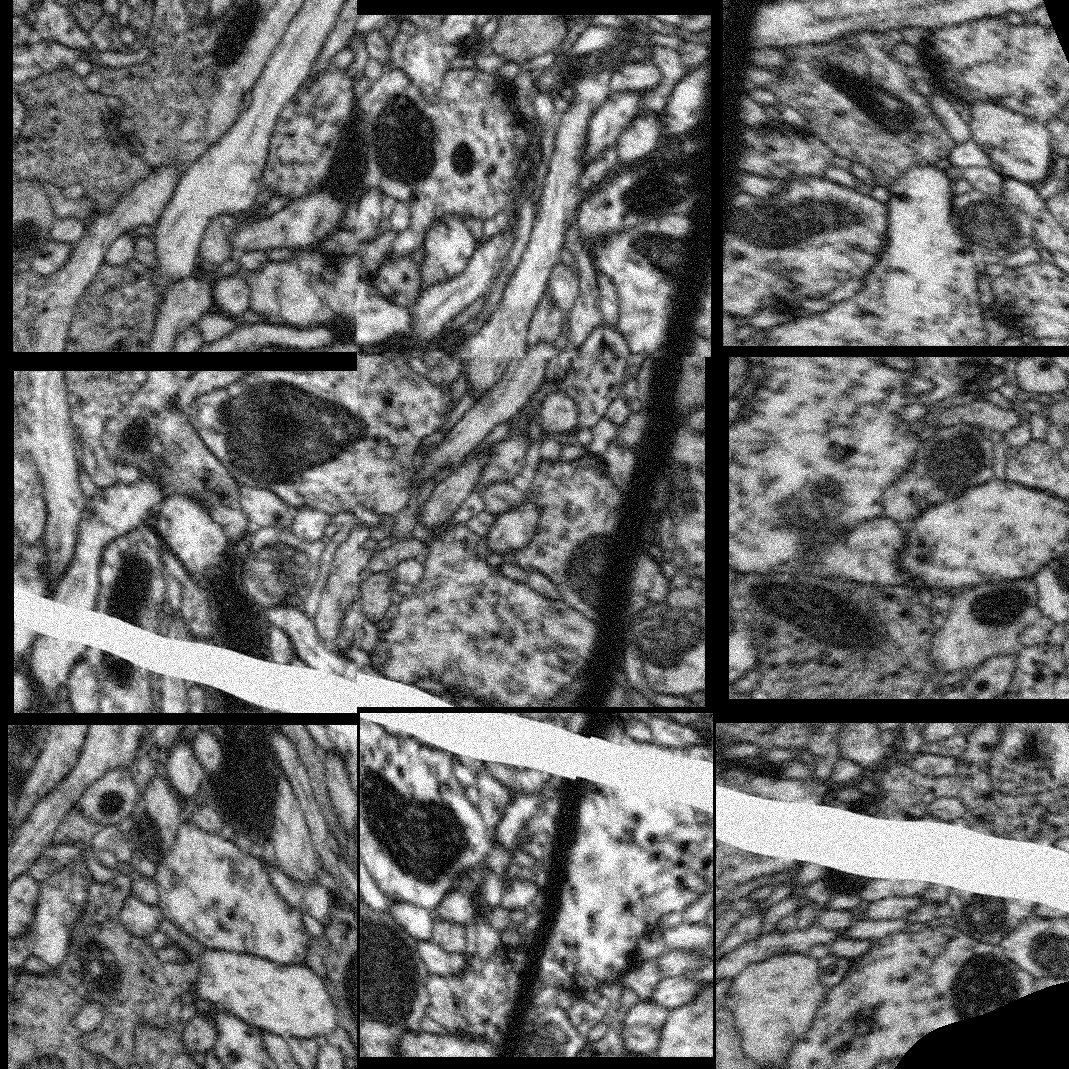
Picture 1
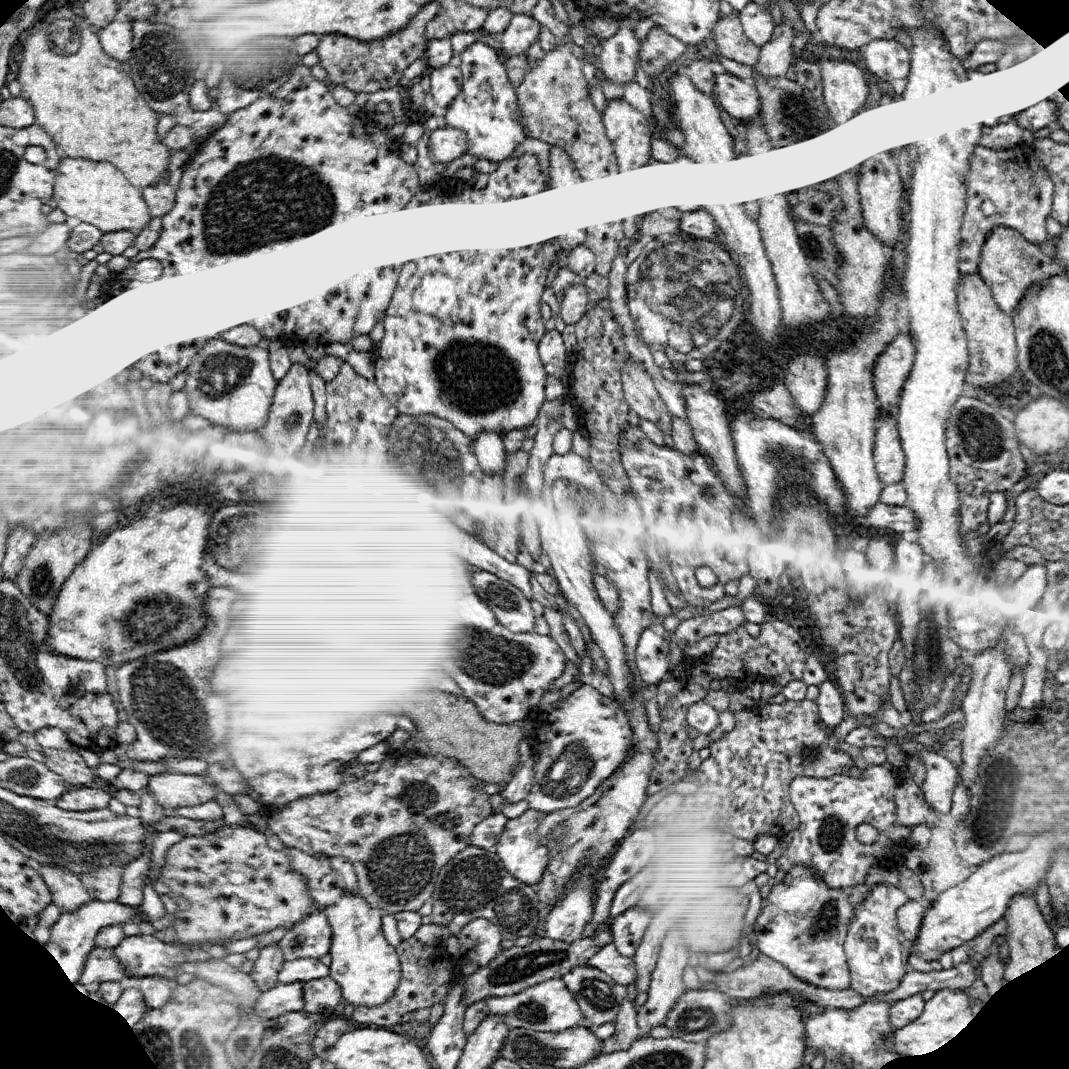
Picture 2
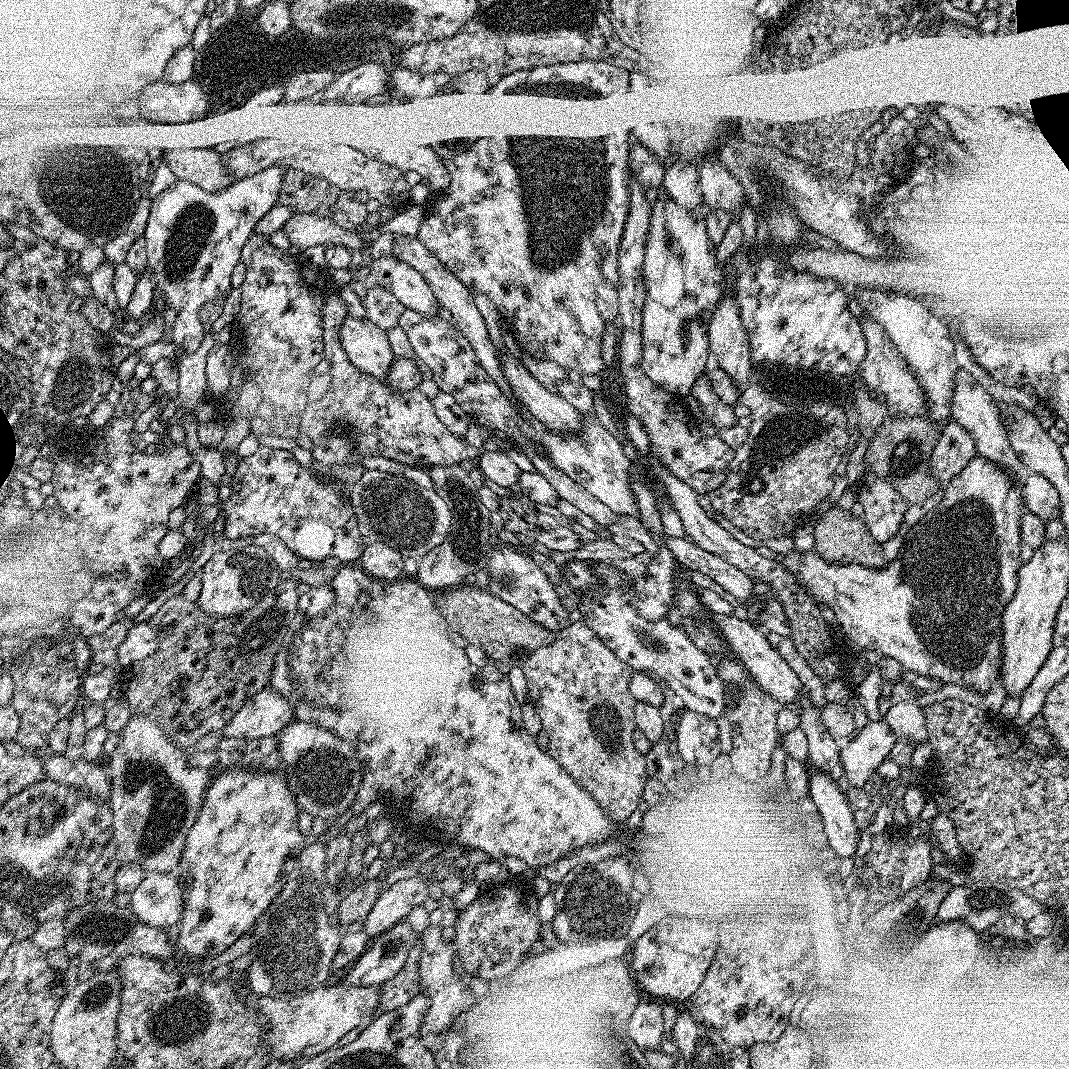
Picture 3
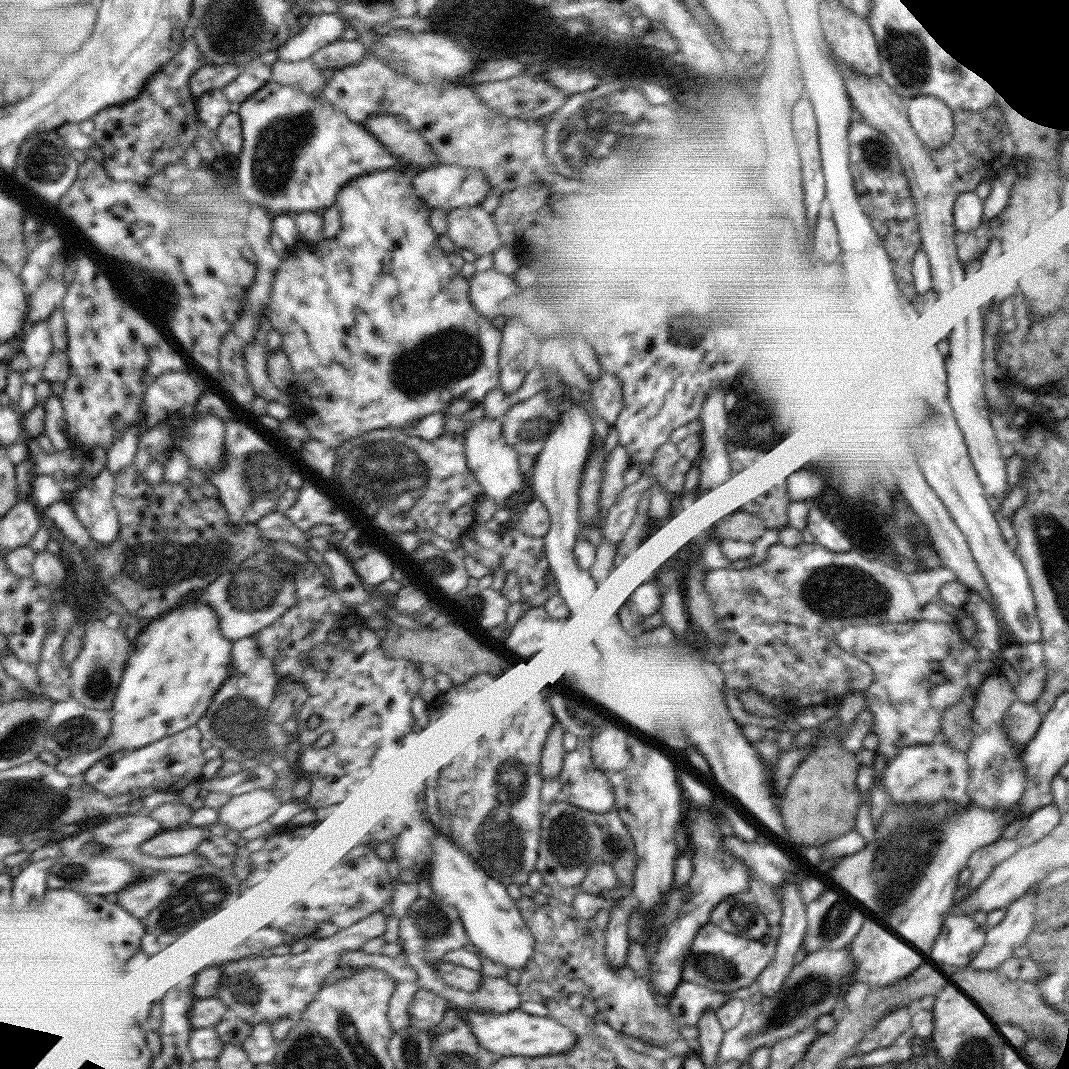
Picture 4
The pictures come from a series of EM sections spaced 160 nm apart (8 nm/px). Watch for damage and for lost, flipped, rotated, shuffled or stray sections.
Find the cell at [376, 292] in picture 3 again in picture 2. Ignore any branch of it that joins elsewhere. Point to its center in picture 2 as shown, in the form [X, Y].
[471, 335]

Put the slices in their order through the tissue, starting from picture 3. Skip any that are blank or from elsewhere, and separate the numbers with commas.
3, 1, 4, 2

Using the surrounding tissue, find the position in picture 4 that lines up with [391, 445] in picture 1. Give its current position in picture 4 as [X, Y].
[643, 347]

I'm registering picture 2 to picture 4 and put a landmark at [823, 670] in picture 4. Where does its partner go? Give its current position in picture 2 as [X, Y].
[772, 811]

